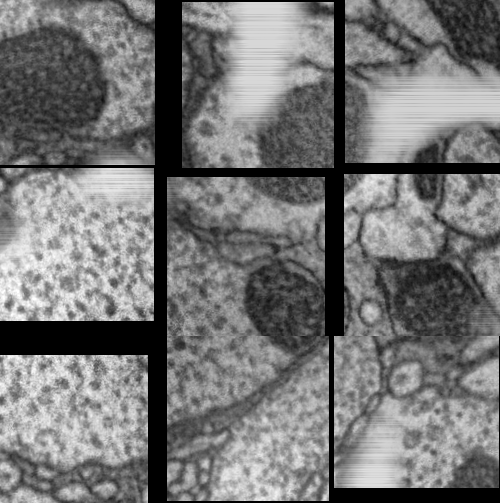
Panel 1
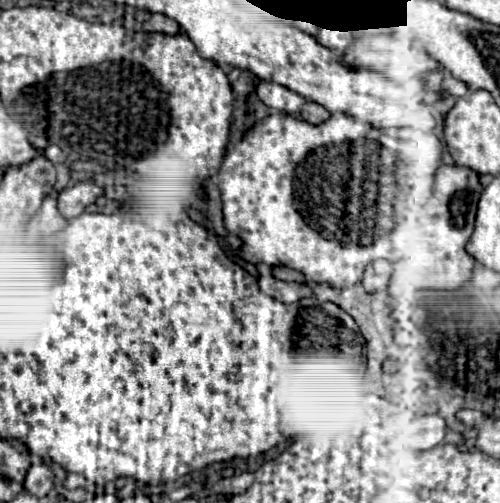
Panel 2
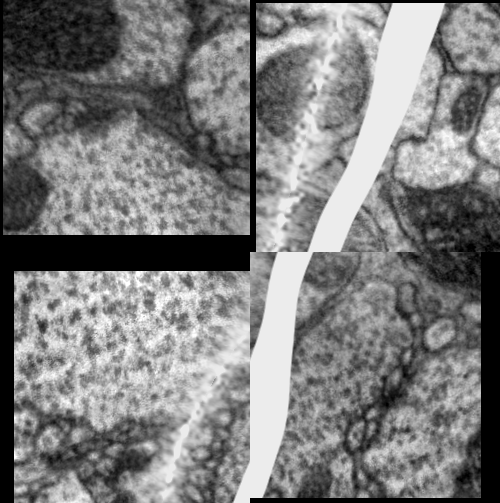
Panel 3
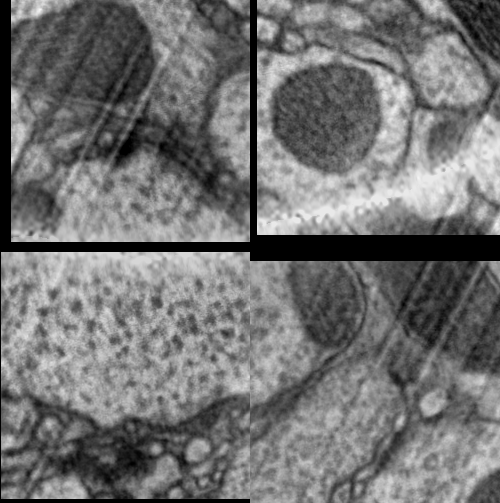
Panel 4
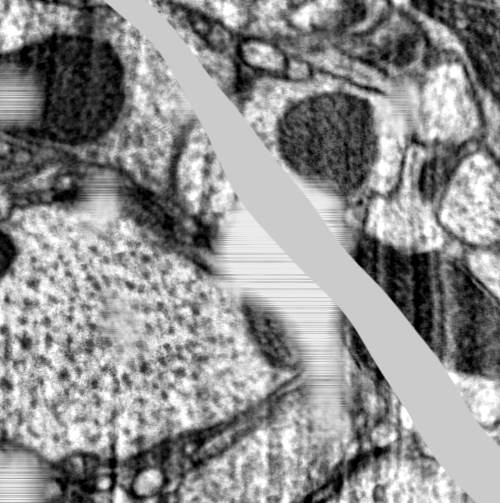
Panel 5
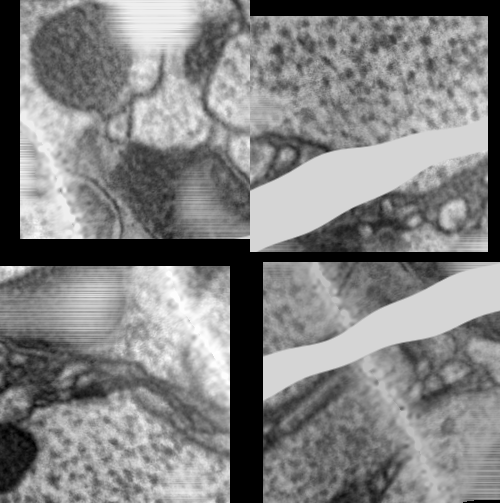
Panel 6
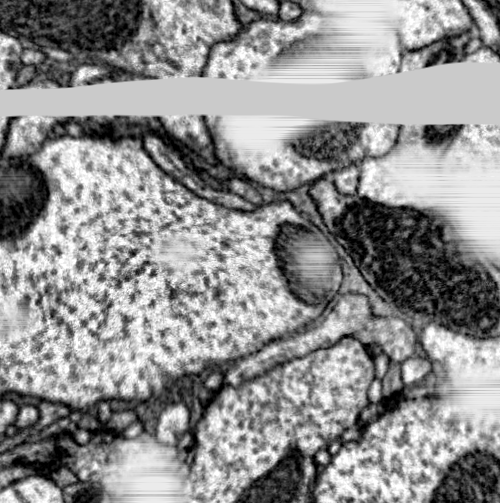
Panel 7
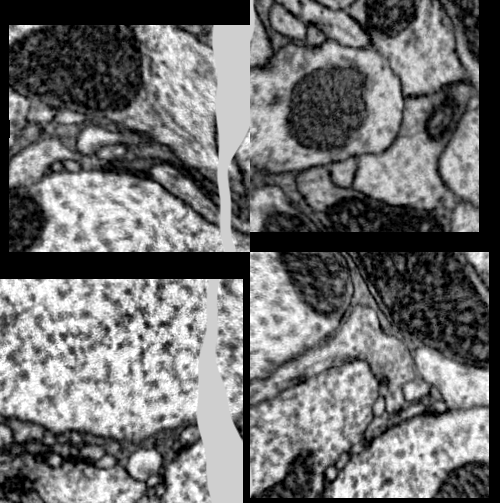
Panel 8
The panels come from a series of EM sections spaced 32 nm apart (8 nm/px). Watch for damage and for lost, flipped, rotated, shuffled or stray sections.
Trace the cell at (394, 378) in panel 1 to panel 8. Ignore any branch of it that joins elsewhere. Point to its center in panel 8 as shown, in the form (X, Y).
(419, 389)

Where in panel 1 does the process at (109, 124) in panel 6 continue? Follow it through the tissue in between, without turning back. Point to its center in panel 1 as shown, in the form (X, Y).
(350, 223)

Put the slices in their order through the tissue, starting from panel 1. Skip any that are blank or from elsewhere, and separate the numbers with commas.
1, 2, 3, 4, 5, 6, 7, 8

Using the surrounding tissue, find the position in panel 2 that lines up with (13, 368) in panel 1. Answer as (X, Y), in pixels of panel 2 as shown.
(58, 375)

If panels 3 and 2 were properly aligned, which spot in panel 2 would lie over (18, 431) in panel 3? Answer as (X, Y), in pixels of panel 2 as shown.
(8, 467)

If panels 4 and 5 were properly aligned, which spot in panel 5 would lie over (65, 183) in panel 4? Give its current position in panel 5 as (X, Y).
(20, 226)

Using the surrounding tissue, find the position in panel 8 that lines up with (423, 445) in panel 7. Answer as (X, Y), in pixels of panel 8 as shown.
(423, 456)

